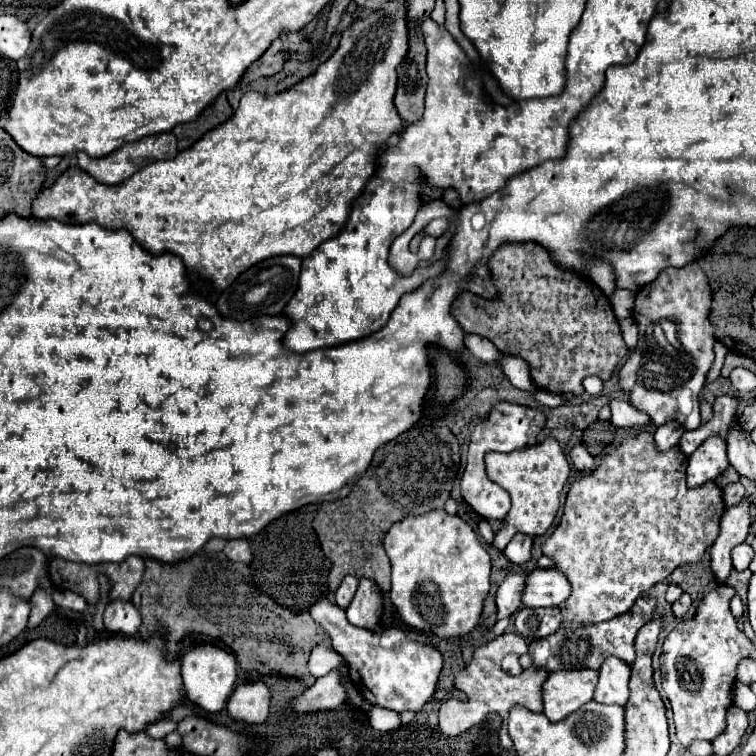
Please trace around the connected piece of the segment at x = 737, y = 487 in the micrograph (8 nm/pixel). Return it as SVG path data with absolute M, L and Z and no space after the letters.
M730 483L728 487L722 489L722 499L726 508L734 507L742 501L744 497L744 485L742 483Z

